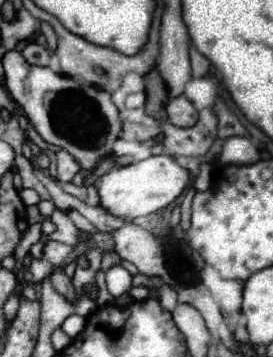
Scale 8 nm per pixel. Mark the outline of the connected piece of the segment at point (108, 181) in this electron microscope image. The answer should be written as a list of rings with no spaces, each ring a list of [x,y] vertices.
[[[152,155],[140,163],[132,163],[126,167],[114,167],[100,179],[100,201],[102,207],[112,215],[122,219],[136,219],[142,215],[156,213],[168,205],[172,205],[182,191],[190,185],[192,175],[188,169],[180,167],[170,155]]]

